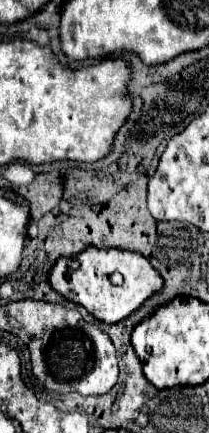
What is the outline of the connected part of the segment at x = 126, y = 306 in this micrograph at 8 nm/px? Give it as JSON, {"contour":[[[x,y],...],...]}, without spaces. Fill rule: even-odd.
{"contour":[[[87,247],[75,257],[59,259],[49,275],[49,283],[61,295],[67,295],[69,291],[73,291],[75,293],[73,301],[87,307],[103,323],[119,323],[127,319],[151,295],[163,289],[163,277],[159,275],[159,271],[155,271],[155,267],[151,267],[151,263],[143,255],[123,251],[123,249],[99,249],[99,247]],[[73,261],[77,261],[79,265],[77,269],[71,267]],[[115,271],[119,271],[125,279],[119,287],[113,285],[109,279],[111,273]]]}

